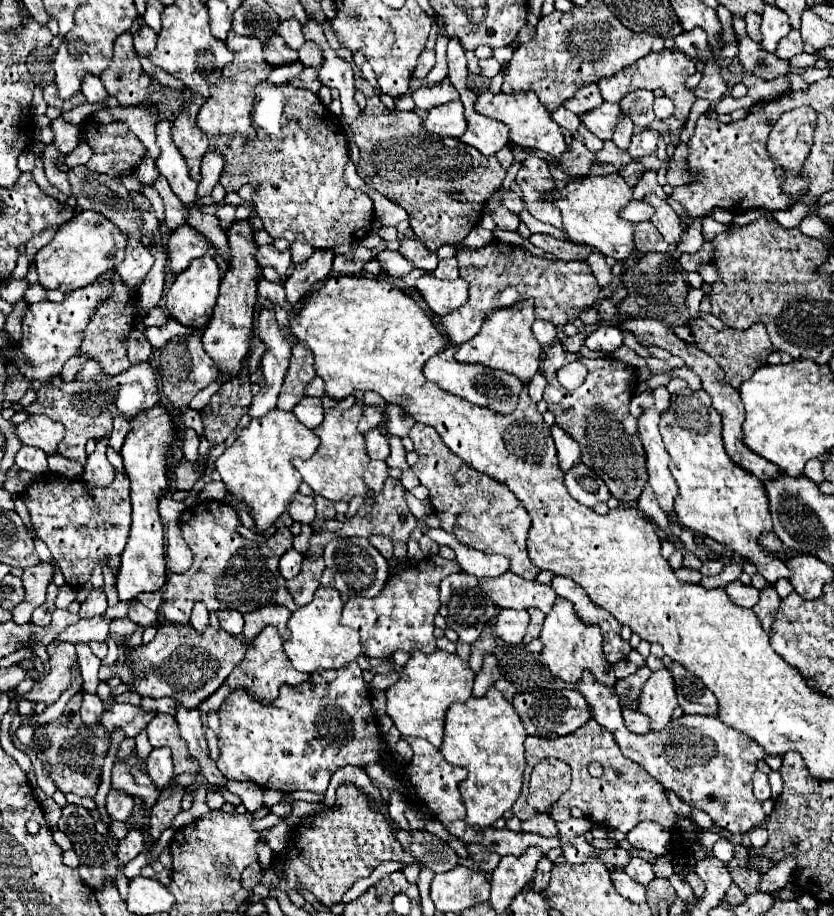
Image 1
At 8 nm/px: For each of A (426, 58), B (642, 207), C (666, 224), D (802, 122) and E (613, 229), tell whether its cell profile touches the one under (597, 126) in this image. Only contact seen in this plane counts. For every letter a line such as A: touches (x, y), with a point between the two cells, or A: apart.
A: apart
B: apart
C: apart
D: apart
E: apart

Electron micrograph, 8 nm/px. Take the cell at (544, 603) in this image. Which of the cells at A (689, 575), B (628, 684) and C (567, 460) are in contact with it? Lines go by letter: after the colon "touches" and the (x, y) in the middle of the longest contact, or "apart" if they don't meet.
A: apart
B: apart
C: apart

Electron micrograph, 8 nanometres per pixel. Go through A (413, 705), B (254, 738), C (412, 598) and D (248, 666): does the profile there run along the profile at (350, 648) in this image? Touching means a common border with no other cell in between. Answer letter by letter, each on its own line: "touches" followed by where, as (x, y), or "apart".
A: apart
B: touches (332, 668)
C: touches (352, 629)
D: touches (291, 663)

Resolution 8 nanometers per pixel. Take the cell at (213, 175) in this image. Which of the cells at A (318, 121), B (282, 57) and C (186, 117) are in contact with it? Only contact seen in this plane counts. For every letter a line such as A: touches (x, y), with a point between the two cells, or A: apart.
A: touches (222, 159)
B: apart
C: touches (201, 163)

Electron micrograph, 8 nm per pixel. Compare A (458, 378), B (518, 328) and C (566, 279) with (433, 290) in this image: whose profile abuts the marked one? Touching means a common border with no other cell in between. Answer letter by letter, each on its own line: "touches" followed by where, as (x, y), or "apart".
A: apart
B: apart
C: touches (466, 300)

